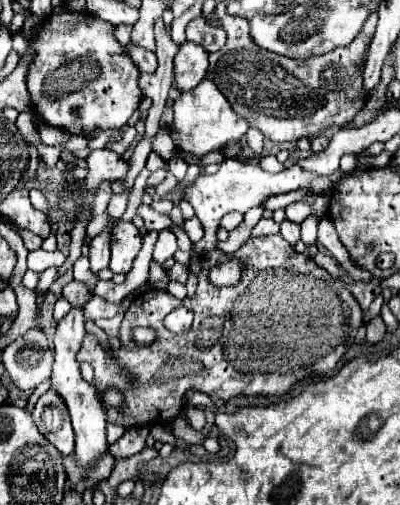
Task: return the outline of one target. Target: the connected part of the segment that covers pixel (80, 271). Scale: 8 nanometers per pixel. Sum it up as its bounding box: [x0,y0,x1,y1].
[74,255,98,295]

